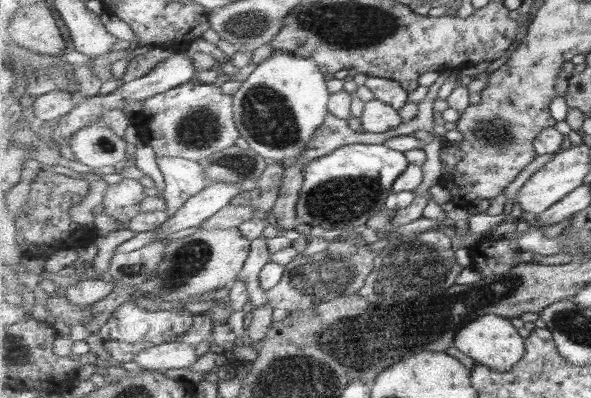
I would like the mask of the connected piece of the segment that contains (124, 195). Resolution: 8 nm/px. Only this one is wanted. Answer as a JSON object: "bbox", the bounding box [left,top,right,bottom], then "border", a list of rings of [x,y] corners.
{"bbox":[103,179,147,224],"border":[[[122,179],[118,183],[109,185],[109,190],[103,202],[104,214],[110,215],[117,223],[127,224],[141,212],[141,202],[147,198],[145,194],[145,186],[135,179]]]}

